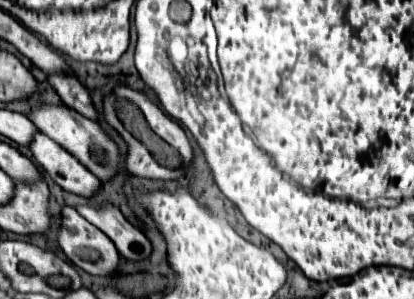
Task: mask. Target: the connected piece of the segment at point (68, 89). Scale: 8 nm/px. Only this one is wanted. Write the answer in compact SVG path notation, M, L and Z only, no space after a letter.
M54 73L48 75L48 83L54 87L54 91L60 95L62 103L66 103L66 107L76 109L80 115L96 119L96 109L90 101L88 91L80 85L80 81L76 77L68 77L64 73Z

